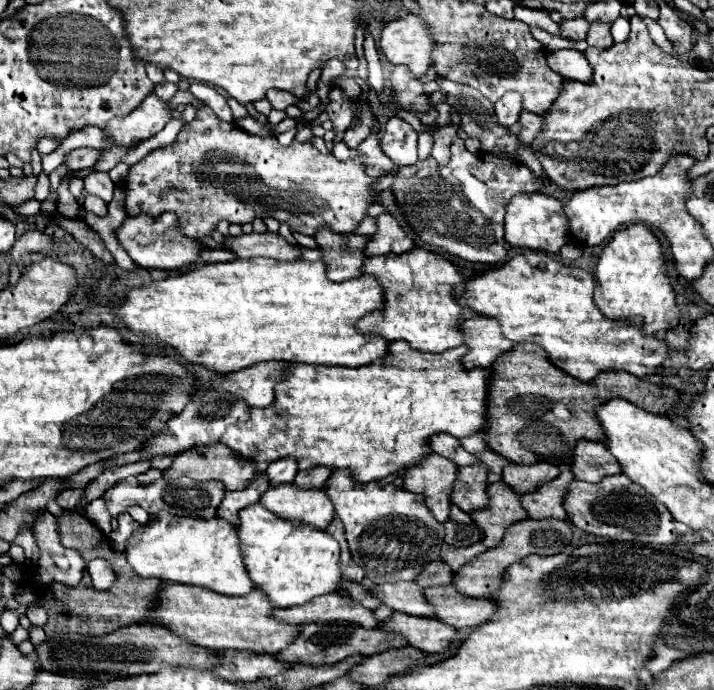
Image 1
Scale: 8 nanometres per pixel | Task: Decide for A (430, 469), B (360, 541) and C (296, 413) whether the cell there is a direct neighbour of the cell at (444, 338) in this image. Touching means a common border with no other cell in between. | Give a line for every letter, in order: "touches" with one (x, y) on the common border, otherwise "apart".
A: apart
B: apart
C: touches (422, 350)

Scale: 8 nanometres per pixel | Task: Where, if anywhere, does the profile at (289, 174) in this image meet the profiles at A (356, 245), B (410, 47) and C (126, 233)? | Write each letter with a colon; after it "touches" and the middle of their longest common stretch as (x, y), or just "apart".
A: touches (331, 230)
B: apart
C: touches (162, 214)

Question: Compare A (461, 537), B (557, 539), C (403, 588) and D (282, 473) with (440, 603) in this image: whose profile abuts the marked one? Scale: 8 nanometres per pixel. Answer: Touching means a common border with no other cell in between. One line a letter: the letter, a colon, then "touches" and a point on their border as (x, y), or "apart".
A: apart
B: touches (464, 594)
C: touches (428, 602)
D: apart

